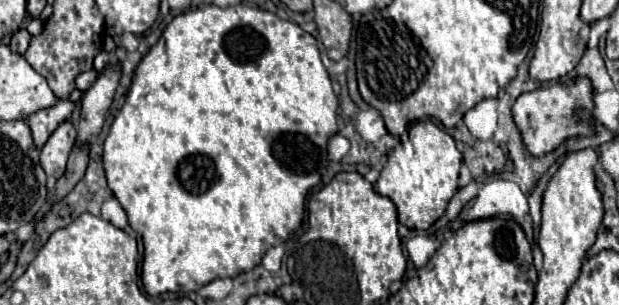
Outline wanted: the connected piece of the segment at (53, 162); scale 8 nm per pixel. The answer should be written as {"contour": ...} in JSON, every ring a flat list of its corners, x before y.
{"contour":[[62,122,52,132,48,142,42,146,42,154,40,154,40,164,48,176,60,178,64,174,66,160,74,142,76,142,76,128,70,122]]}

